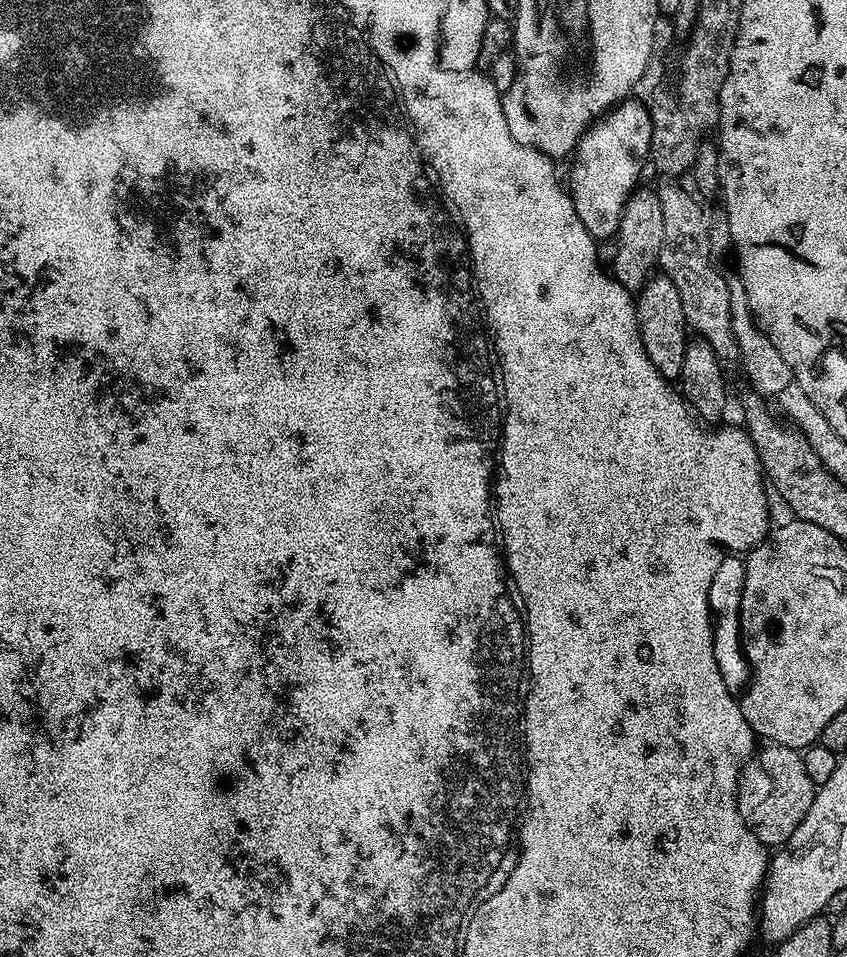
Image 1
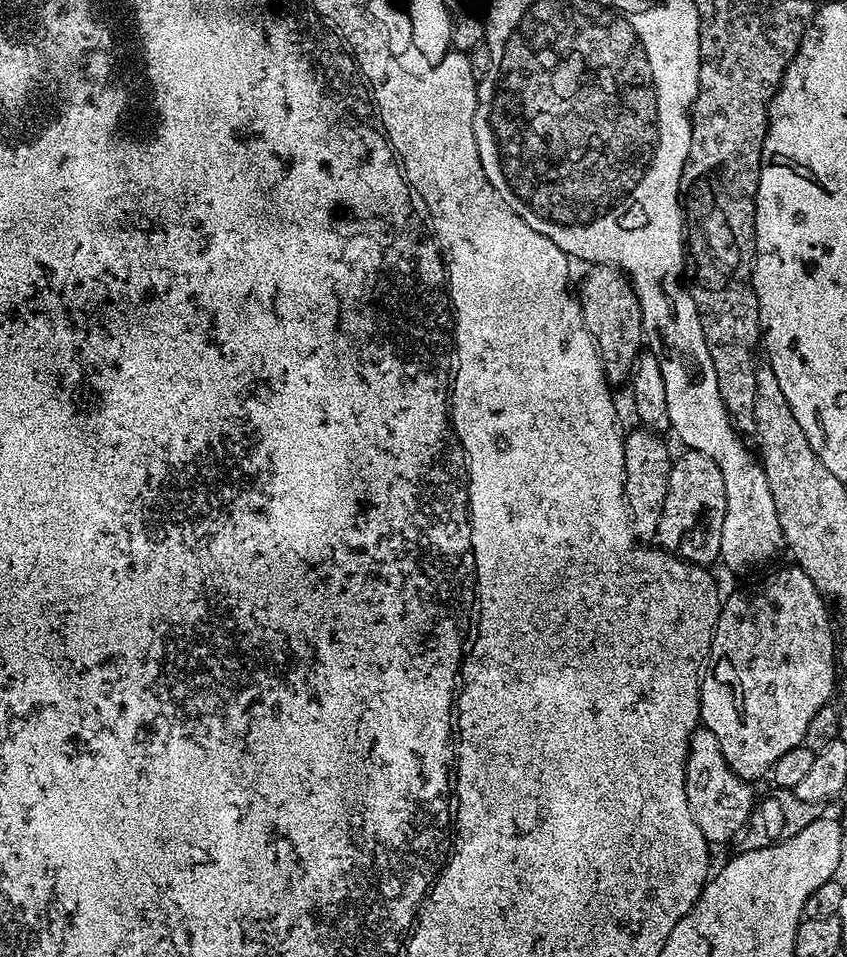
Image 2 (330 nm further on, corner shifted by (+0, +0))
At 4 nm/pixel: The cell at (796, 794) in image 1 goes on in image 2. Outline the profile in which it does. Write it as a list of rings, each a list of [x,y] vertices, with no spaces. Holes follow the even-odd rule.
[[[696,727],[688,743],[688,761],[684,764],[684,789],[686,802],[690,802],[690,814],[694,814],[694,822],[698,822],[698,830],[702,830],[709,845],[724,844],[727,840],[735,841],[743,832],[752,813],[752,805],[758,799],[757,793],[752,793],[752,788],[749,781],[730,770],[718,746],[718,738],[714,738],[708,728]]]

